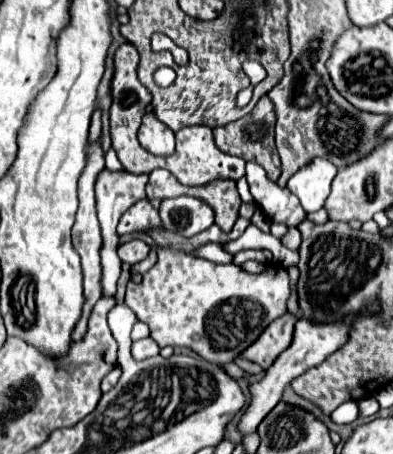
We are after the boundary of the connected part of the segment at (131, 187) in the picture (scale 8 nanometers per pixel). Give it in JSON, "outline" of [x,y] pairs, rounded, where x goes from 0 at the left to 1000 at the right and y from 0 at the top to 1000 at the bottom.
{"outline":[[[260,374],[249,383],[244,396],[244,458],[249,458],[249,485],[254,485],[254,507],[260,507],[260,656],[265,652],[290,652],[295,648],[295,617],[305,608],[305,568],[295,559],[295,546],[305,537],[305,520],[295,515],[295,498],[305,476],[351,441],[372,436],[372,414],[377,405],[377,383],[346,388],[346,383],[326,383],[326,379],[280,379],[280,374]]]}

